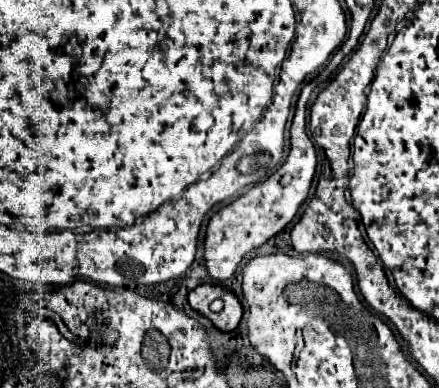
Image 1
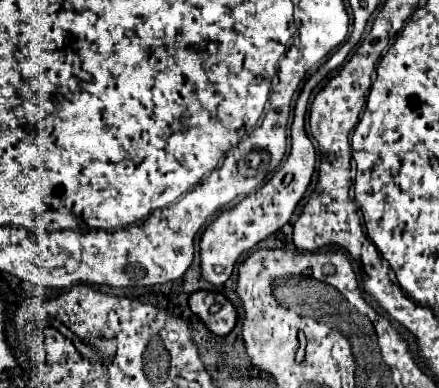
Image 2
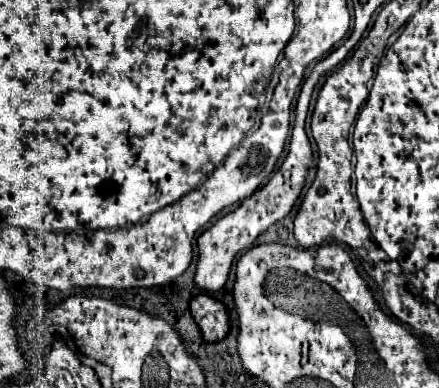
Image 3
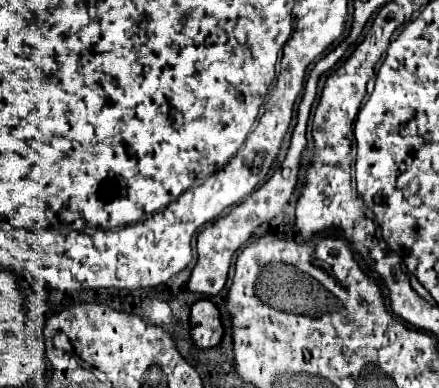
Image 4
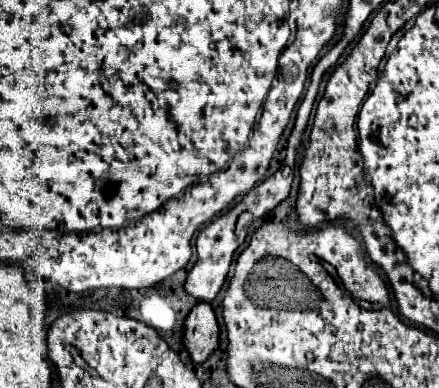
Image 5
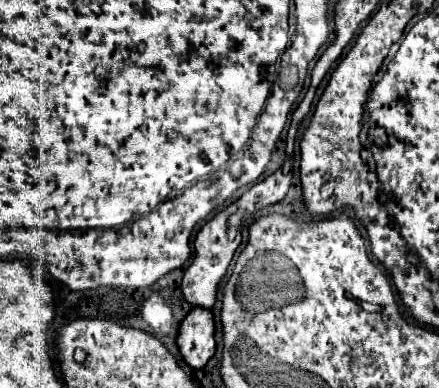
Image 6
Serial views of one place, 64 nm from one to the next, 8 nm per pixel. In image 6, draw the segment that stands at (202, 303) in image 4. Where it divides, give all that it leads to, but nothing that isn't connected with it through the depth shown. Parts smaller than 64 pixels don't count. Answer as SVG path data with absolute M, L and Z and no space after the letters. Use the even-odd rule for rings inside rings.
M192 308L190 314L182 320L182 324L178 328L176 344L178 344L178 350L184 358L184 362L190 368L194 368L194 370L204 368L206 362L216 352L212 312L202 310L202 308Z

